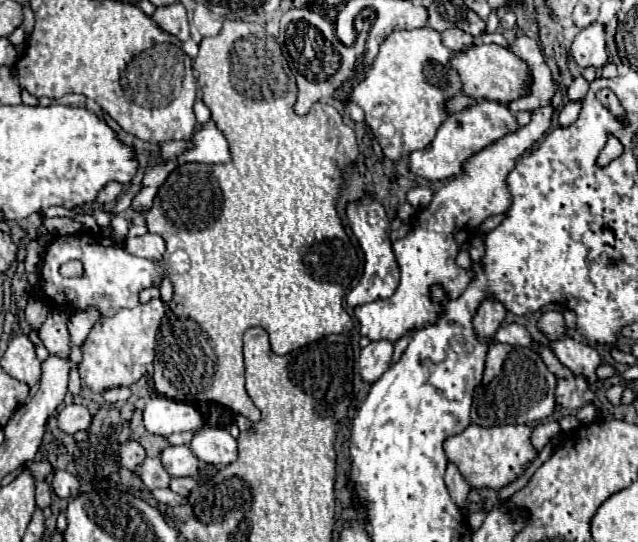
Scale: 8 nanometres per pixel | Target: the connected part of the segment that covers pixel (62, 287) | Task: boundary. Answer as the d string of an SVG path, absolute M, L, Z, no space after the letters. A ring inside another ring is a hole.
M72 234L56 236L54 242L44 252L44 264L40 270L40 294L50 292L48 302L58 308L84 310L88 306L98 306L102 316L114 316L120 308L134 308L138 304L138 292L148 286L158 286L164 278L164 270L158 262L132 256L124 246L112 242L102 234ZM70 260L82 260L82 278L64 278L60 266Z

